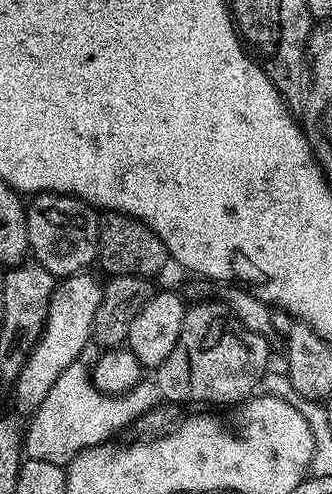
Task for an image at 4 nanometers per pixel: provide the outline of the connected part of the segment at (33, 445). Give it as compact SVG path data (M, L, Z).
M77 362L58 376L42 404L36 407L24 433L22 447L29 460L65 467L74 456L91 446L105 443L122 426L137 423L159 403L159 390L153 381L141 380L123 395L107 395L96 387L87 367Z

